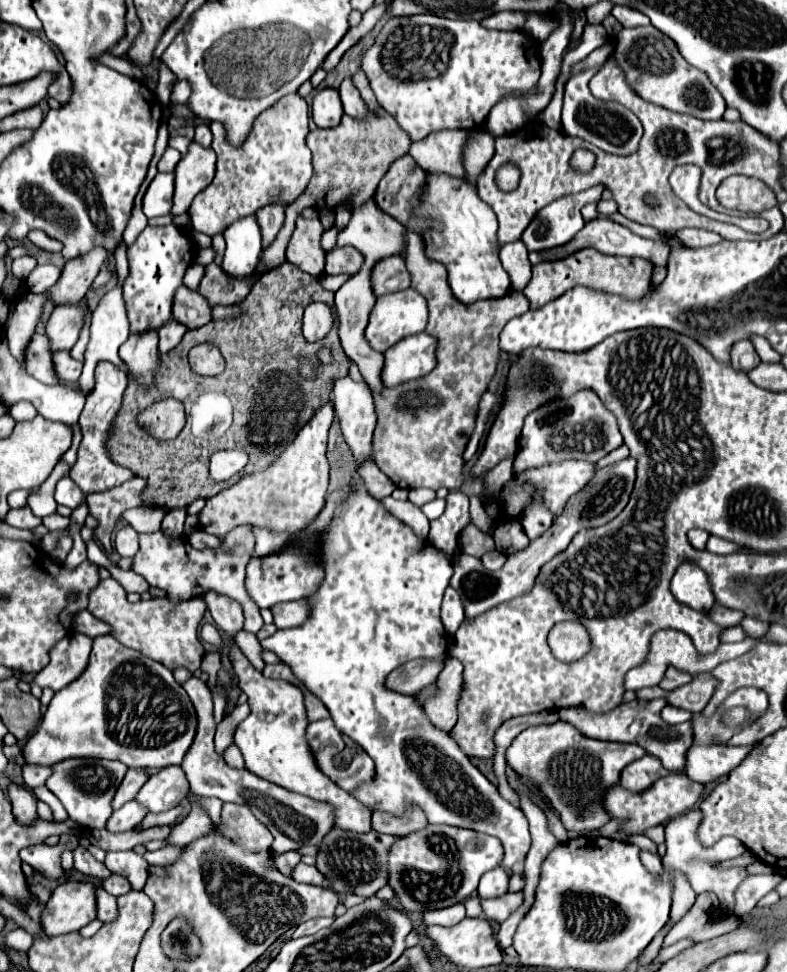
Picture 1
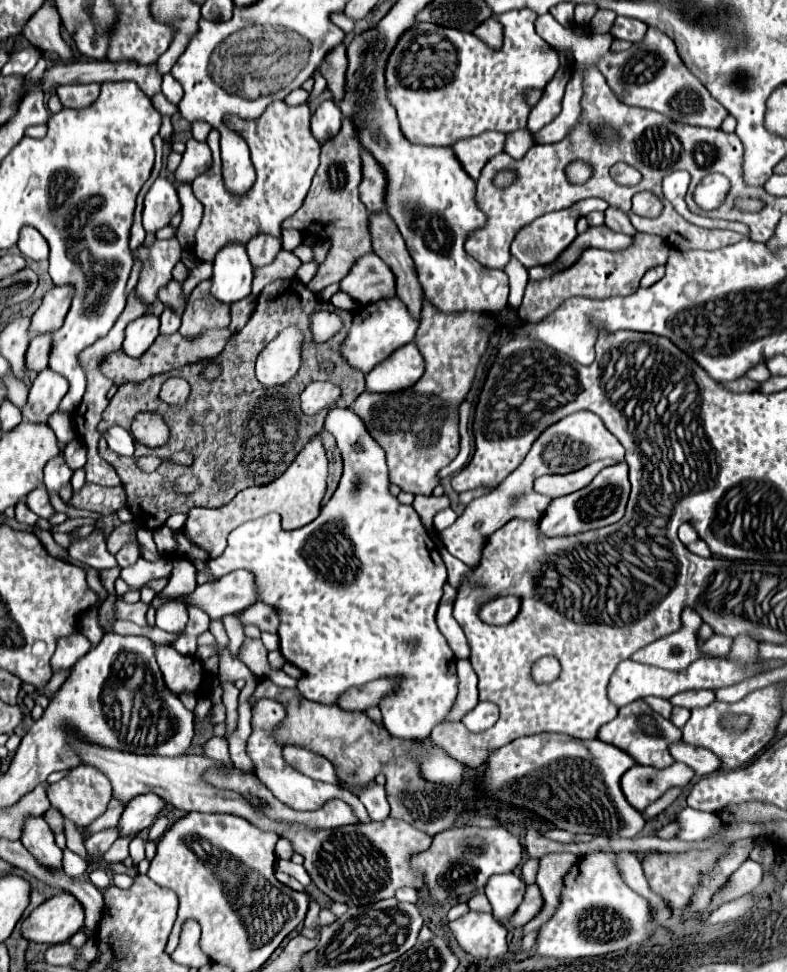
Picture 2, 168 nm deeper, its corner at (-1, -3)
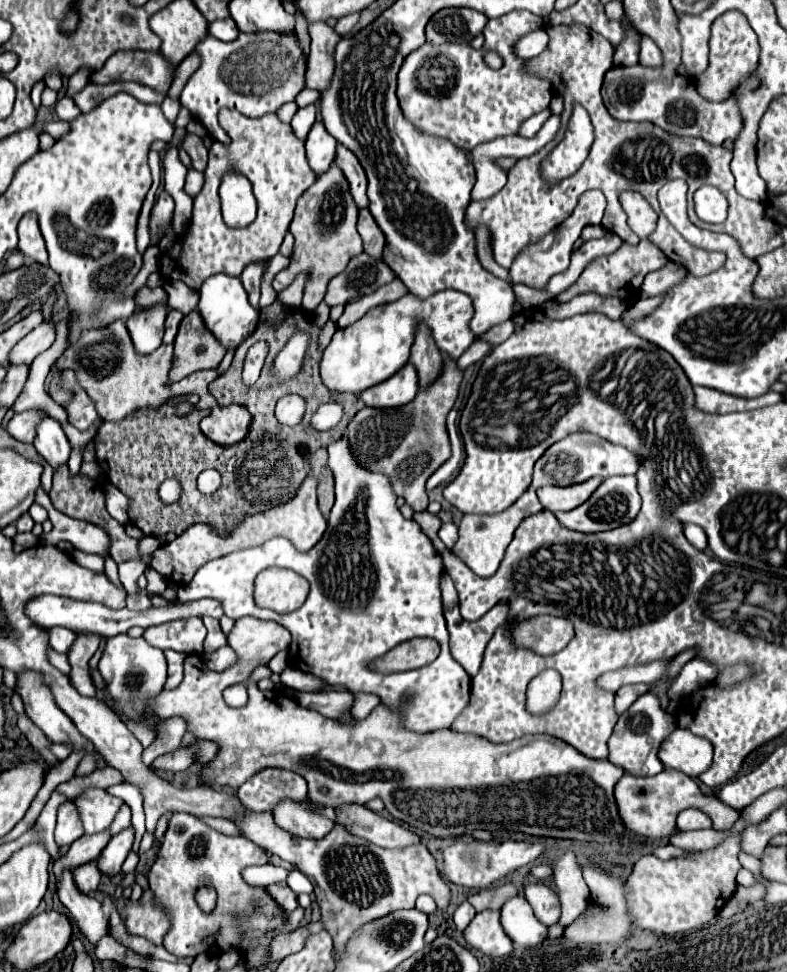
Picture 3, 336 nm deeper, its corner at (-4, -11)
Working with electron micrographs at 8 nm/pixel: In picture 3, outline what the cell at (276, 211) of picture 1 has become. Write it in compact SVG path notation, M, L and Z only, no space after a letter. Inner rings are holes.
M254 263L254 265L248 265L240 275L240 281L248 293L248 301L256 311L260 311L258 299L260 299L260 279L262 279L264 267L266 263Z

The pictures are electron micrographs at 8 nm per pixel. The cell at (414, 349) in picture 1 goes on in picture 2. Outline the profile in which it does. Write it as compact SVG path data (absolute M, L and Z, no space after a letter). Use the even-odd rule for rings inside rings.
M411 341L409 345L403 345L401 349L393 351L385 361L381 361L381 365L375 365L365 375L365 381L367 389L373 393L401 391L417 383L423 371L425 371L425 361L417 345Z

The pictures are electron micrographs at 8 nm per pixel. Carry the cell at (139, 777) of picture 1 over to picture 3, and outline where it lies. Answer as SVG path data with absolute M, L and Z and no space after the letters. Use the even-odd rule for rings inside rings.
M102 831L96 835L82 835L78 841L74 841L70 845L70 851L64 857L54 861L56 881L60 881L60 873L64 873L64 869L74 871L76 867L86 865L88 861L94 861L102 853L102 849L108 845L108 841L110 841L108 831Z

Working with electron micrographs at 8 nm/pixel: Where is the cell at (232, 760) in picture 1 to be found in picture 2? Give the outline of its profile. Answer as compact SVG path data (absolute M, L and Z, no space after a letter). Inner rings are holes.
M211 737L205 745L203 745L203 753L207 757L213 757L215 761L221 761L221 763L231 763L231 757L229 757L229 743L225 737Z

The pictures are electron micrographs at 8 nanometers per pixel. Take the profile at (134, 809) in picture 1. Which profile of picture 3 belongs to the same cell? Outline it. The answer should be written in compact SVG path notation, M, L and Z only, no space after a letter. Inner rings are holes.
M90 861L74 871L74 885L76 885L76 889L80 889L80 893L90 895L92 891L96 891L100 877L102 877L102 873L96 867L96 861Z

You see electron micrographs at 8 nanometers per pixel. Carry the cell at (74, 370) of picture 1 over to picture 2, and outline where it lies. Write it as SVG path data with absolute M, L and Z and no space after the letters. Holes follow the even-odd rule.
M43 369L31 389L29 389L29 399L27 405L23 407L23 419L31 423L47 423L49 415L57 411L59 401L69 389L69 381L65 377L59 377L59 373L53 373L53 369Z

